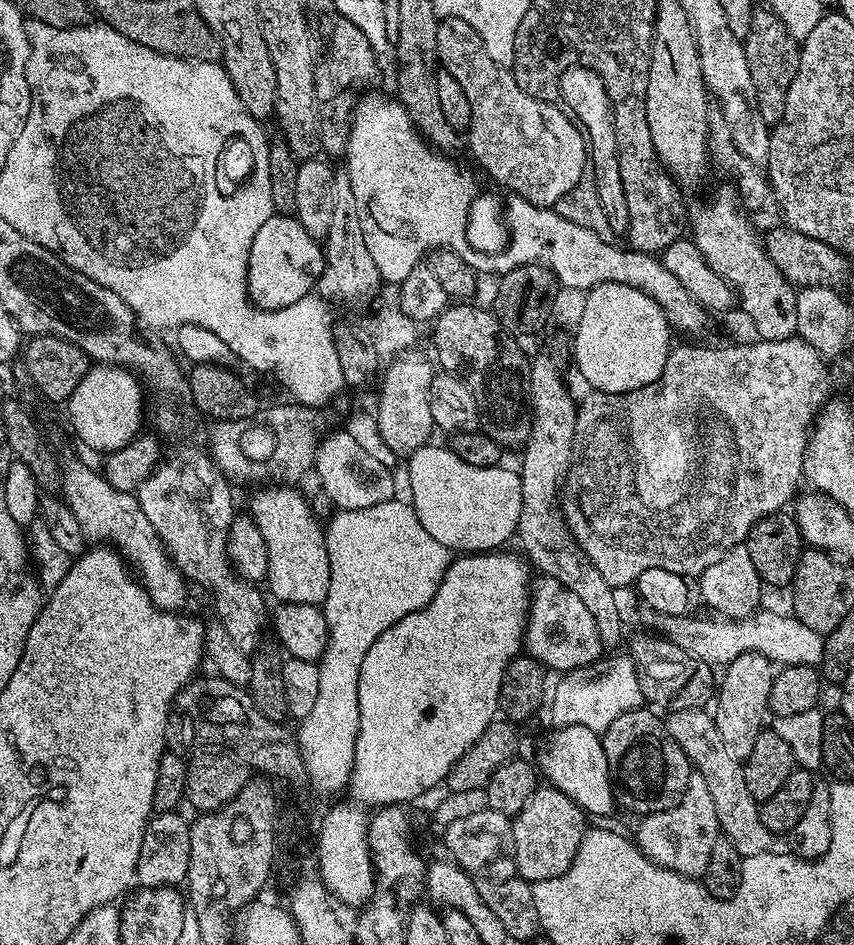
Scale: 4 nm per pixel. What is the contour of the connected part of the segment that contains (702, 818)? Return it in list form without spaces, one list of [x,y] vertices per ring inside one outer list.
[[[694,774],[688,780],[686,794],[673,806],[661,812],[650,812],[639,821],[634,843],[646,858],[666,870],[674,870],[683,876],[703,877],[710,862],[710,850],[722,834],[718,814],[714,810],[714,798],[706,787],[706,778]]]

